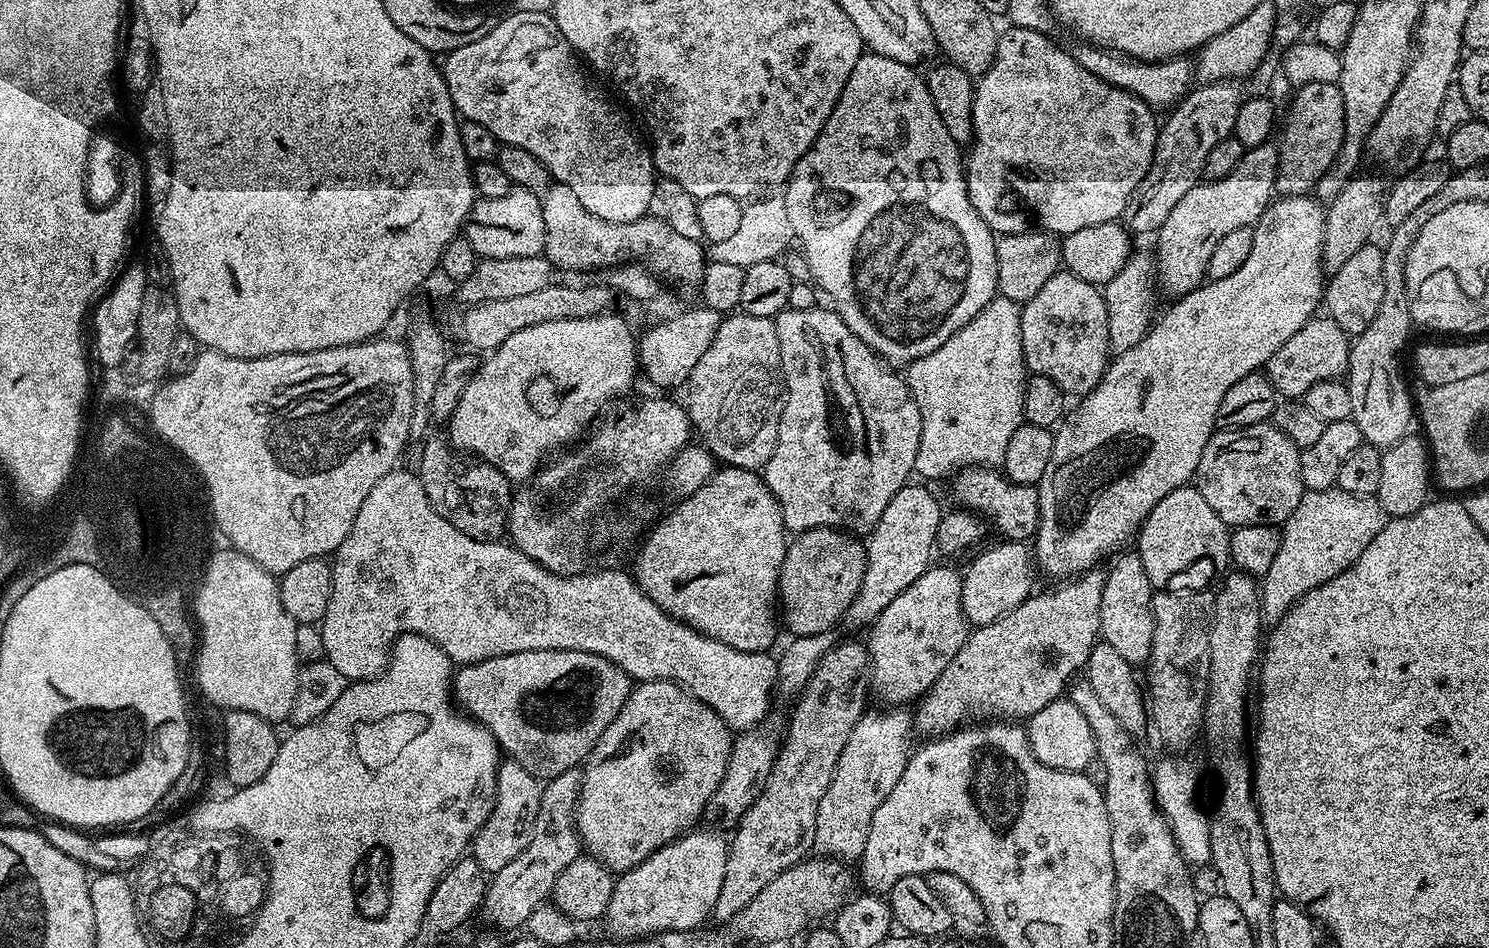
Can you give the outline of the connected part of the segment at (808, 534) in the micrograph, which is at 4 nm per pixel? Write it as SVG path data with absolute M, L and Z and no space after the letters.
M811 528L805 532L795 533L788 541L788 549L784 555L782 562L782 570L780 571L780 586L778 589L778 604L782 609L782 624L792 631L793 637L809 636L810 634L822 634L823 632L832 632L835 624L838 625L844 619L844 613L854 602L854 598L859 594L862 586L862 578L866 574L866 544L863 539L857 538L855 535L849 534L838 528Z

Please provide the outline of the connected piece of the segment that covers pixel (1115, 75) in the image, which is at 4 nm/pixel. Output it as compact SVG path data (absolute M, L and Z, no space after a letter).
M1087 42L1079 45L1080 49L1075 49L1076 60L1090 74L1118 86L1122 90L1132 92L1140 100L1148 103L1149 108L1153 110L1168 110L1177 103L1182 93L1189 87L1188 83L1194 80L1194 64L1188 58L1173 58L1171 60L1135 60L1132 56L1127 56L1125 52L1114 52L1111 48L1101 48L1098 44Z

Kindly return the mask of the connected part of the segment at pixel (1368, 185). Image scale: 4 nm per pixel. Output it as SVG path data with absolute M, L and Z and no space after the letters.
M1357 174L1342 186L1342 194L1334 198L1332 204L1327 205L1324 214L1324 270L1331 274L1342 270L1345 262L1354 258L1362 246L1373 239L1372 231L1376 223L1381 223L1384 215L1384 201L1386 199L1386 184L1372 176Z

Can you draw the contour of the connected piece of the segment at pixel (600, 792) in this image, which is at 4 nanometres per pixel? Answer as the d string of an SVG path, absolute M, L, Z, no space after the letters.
M646 680L637 683L633 687L632 693L626 698L622 710L614 718L614 722L610 722L610 726L606 726L602 738L598 738L594 750L582 765L580 800L576 803L576 833L580 836L583 851L596 860L602 861L607 868L612 869L613 873L619 874L629 872L634 866L638 866L646 858L650 858L650 854L654 854L662 846L670 843L671 840L677 840L684 835L697 823L695 820L703 812L706 812L710 798L718 790L718 786L726 774L726 766L732 753L733 739L734 736L728 727L728 723L713 708L691 696L680 685L673 684L670 680Z

